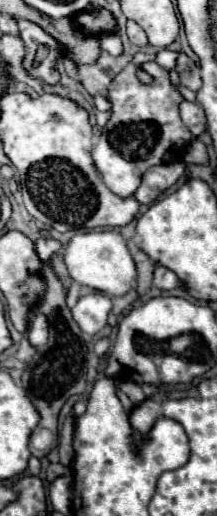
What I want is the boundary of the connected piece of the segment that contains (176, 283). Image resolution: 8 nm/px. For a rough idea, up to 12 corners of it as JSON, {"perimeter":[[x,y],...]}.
{"perimeter":[[155,267],[153,285],[161,291],[181,287],[173,271]]}

